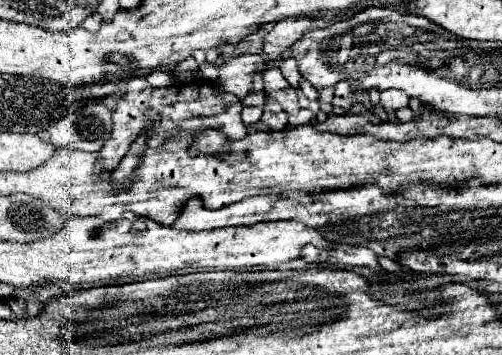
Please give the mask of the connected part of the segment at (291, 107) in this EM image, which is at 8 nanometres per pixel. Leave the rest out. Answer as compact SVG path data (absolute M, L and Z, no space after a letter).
M272 66L263 72L264 90L274 98L287 114L299 112L299 102L296 89L283 77L278 67Z

